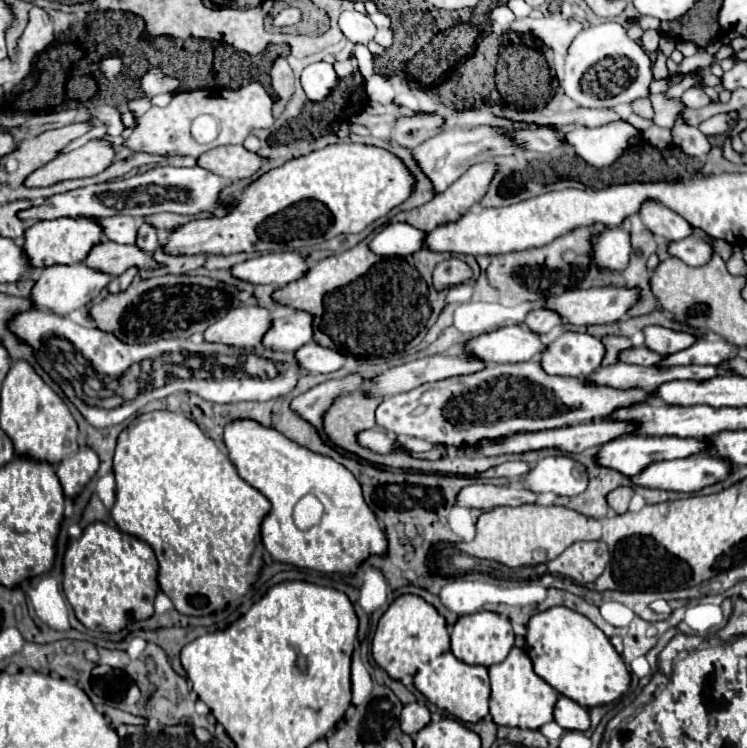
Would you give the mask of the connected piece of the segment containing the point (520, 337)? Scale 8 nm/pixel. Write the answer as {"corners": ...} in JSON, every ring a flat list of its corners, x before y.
{"corners":[[513,325,471,339,465,351,487,363,523,363,545,351,545,347,541,335,533,335,525,325]]}

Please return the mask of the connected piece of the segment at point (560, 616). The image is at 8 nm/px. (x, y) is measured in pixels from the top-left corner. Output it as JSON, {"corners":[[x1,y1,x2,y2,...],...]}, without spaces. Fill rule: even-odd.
{"corners":[[559,605,535,613,527,623,525,643,535,673,543,677,557,693,577,701,581,707,591,709,597,705,607,705,621,697,631,683,631,675,621,655,613,649,609,637,585,615,569,607]]}

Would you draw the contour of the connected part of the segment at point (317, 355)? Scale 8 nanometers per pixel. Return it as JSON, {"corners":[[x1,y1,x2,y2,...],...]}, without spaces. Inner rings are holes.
{"corners":[[307,343,295,353,295,357,309,373,333,373,345,365,345,355,317,343]]}

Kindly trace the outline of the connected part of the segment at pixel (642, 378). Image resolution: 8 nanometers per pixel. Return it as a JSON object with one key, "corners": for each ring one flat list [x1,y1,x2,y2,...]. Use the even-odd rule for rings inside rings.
{"corners":[[615,363,609,367,601,367,599,373,589,375,589,381,597,385,609,385,617,389,643,387,653,391,661,383,675,379,695,379,705,381,717,375,729,375,731,369,713,367,713,365,685,365,685,367,637,367,629,363]]}

